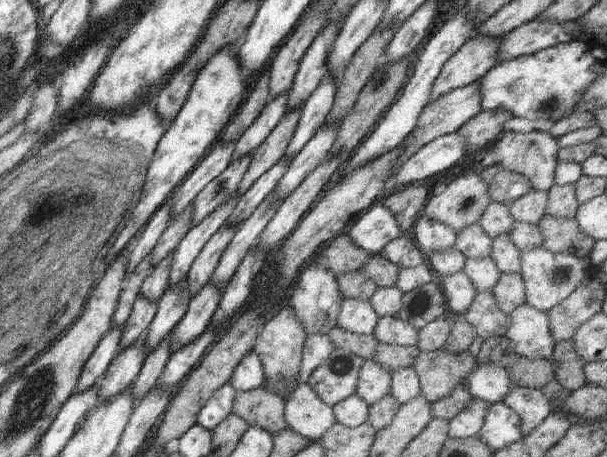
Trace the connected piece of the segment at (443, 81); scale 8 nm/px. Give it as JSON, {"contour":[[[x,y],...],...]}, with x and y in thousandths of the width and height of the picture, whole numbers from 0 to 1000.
{"contour":[[[784,74],[763,94],[763,103],[758,103],[727,149],[713,182],[707,223],[748,195],[786,179],[802,155],[815,147],[815,133],[822,129],[822,94],[829,81],[832,74],[825,81]]]}

